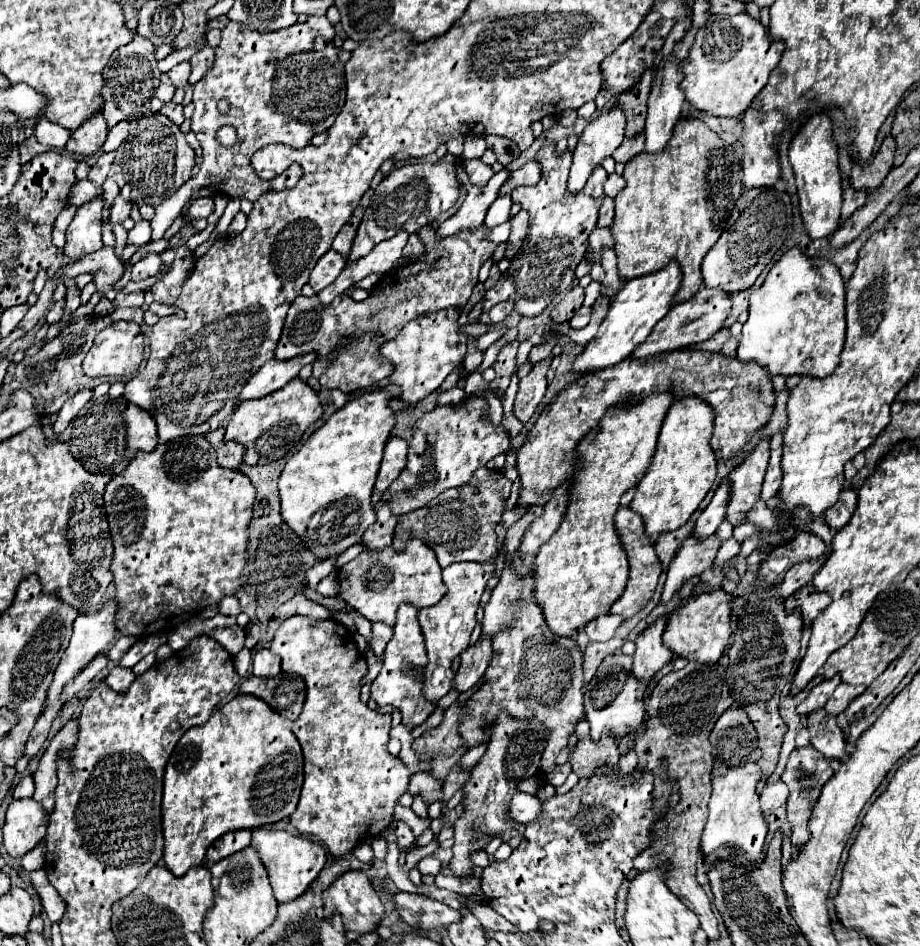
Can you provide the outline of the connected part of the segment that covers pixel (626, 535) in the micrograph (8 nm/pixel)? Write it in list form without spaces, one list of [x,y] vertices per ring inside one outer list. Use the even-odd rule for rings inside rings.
[[[619,507],[617,515],[615,515],[615,531],[617,531],[619,541],[629,559],[629,581],[627,581],[625,593],[615,601],[615,605],[609,609],[609,613],[617,613],[627,619],[627,617],[633,617],[637,611],[641,611],[647,605],[647,601],[653,597],[657,579],[661,575],[661,565],[659,565],[655,547],[651,545],[651,539],[643,533],[643,521],[635,511],[631,511],[629,507]]]

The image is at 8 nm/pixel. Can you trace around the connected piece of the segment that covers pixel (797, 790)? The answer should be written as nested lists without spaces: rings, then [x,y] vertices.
[[[807,745],[807,747],[801,747],[801,749],[795,749],[787,761],[787,767],[785,767],[785,773],[783,773],[783,781],[787,783],[787,787],[791,789],[789,793],[789,801],[787,801],[787,821],[791,823],[793,827],[793,837],[791,837],[791,843],[793,847],[803,847],[803,843],[807,843],[809,839],[809,819],[811,819],[811,811],[821,795],[821,789],[823,785],[831,779],[833,775],[833,769],[831,769],[831,759],[825,757],[823,753],[819,753],[813,745]]]

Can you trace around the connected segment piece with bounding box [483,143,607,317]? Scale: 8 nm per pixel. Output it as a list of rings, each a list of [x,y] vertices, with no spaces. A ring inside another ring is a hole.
[[[545,143],[537,151],[535,161],[543,163],[541,165],[541,181],[537,185],[533,185],[533,187],[517,187],[517,189],[513,189],[513,201],[519,203],[523,209],[527,209],[529,215],[531,215],[529,233],[527,233],[527,239],[525,239],[525,243],[521,247],[523,251],[515,259],[511,259],[511,269],[497,281],[497,285],[493,289],[489,289],[485,293],[483,311],[489,311],[493,305],[497,305],[501,301],[507,301],[511,297],[515,301],[515,309],[521,315],[529,315],[529,317],[539,315],[553,301],[553,297],[557,297],[559,293],[569,289],[571,281],[575,279],[575,267],[581,263],[581,259],[585,257],[585,253],[589,249],[589,233],[597,227],[597,213],[599,213],[599,207],[603,203],[603,197],[605,197],[603,195],[603,181],[607,179],[605,169],[601,165],[595,167],[591,177],[589,177],[589,183],[579,193],[569,193],[567,175],[569,175],[571,151],[559,153],[555,143]]]

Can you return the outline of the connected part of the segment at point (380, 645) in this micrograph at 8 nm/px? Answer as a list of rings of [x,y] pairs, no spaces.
[[[375,623],[375,625],[373,625],[371,645],[373,645],[373,651],[377,653],[377,657],[383,657],[385,645],[387,645],[387,641],[389,641],[391,637],[393,637],[393,627],[383,625],[383,623]]]

